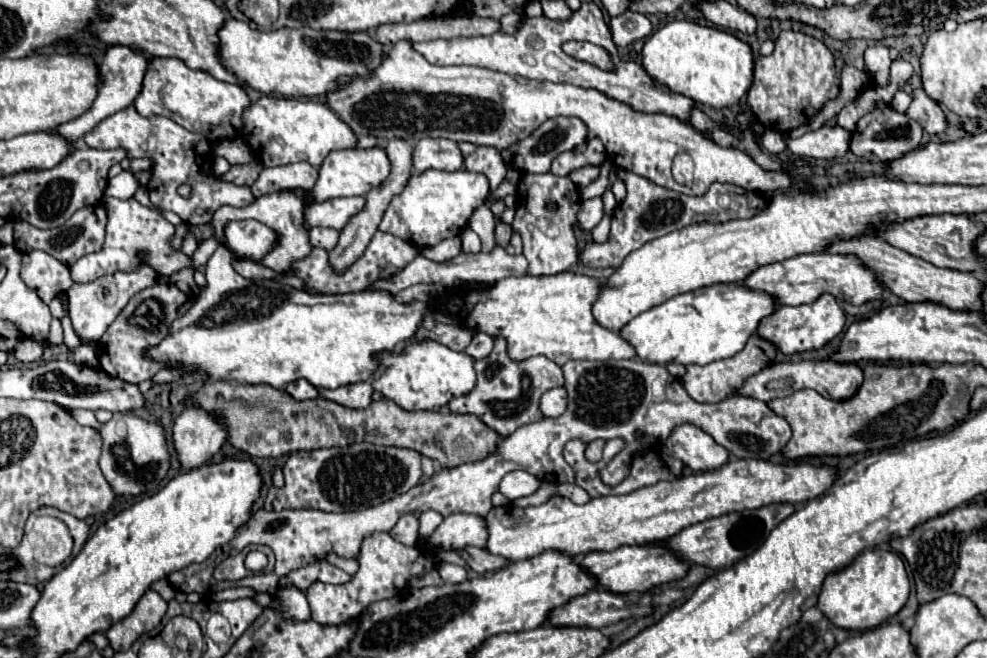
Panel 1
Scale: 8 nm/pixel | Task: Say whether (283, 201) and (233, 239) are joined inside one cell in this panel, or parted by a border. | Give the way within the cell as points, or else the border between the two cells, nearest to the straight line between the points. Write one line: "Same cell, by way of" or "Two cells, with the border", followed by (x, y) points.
Two cells, with the border (223, 243), (224, 226), (228, 222), (252, 219), (258, 220), (262, 224), (267, 224), (277, 232), (278, 241), (276, 247), (261, 263)

